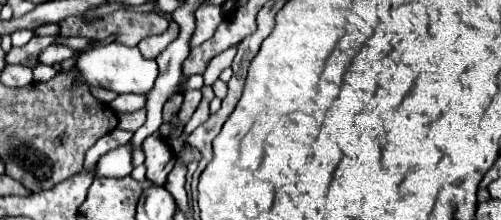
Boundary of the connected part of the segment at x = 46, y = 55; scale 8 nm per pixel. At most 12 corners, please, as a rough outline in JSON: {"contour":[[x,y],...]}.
{"contour":[[52,44],[42,50],[40,62],[60,64],[72,58],[70,46]]}

